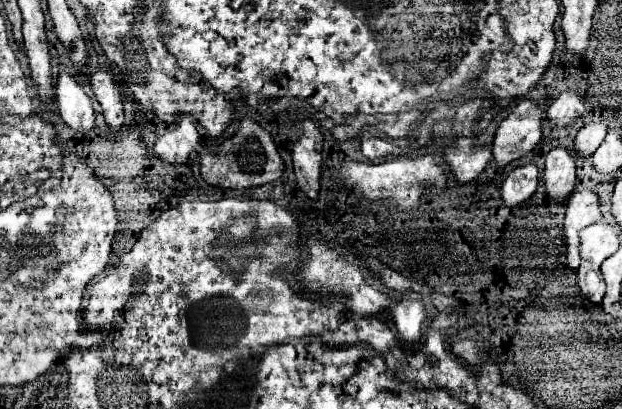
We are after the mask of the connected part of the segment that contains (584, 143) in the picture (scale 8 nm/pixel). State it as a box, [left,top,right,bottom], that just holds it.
[574,120,606,156]

